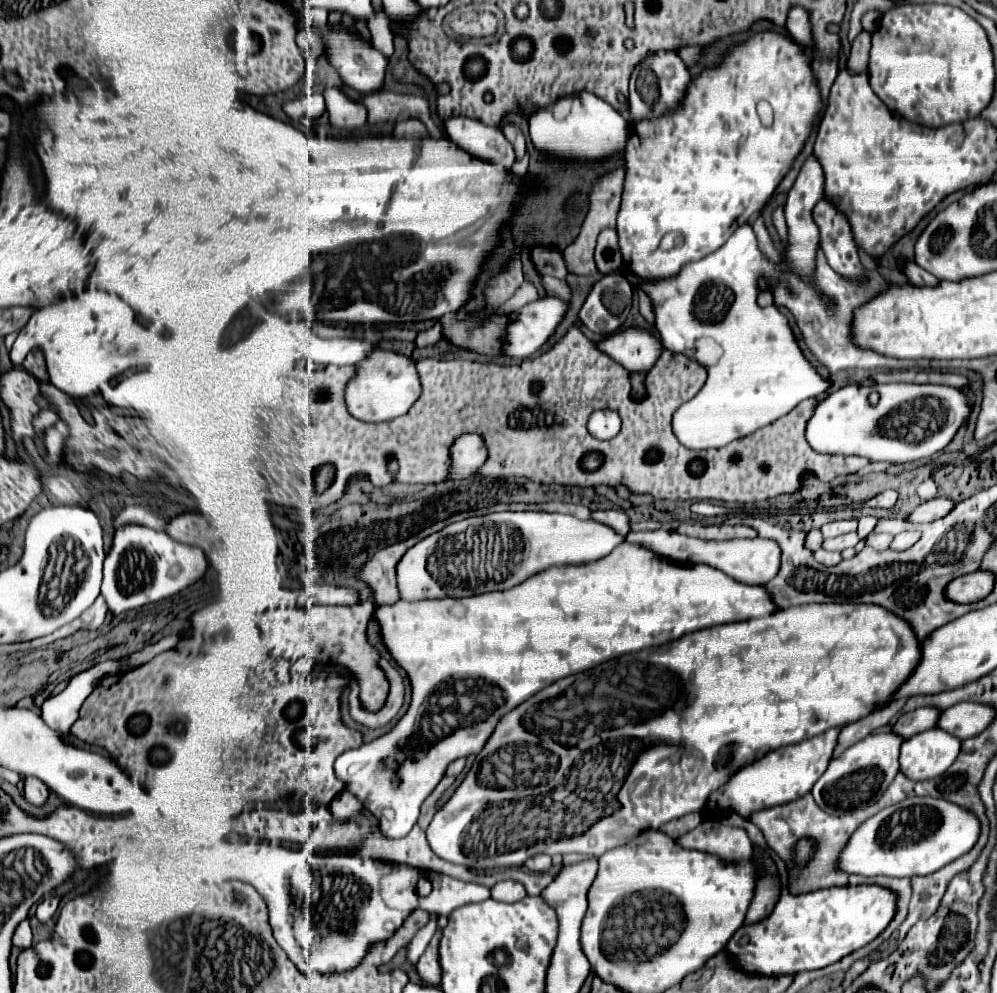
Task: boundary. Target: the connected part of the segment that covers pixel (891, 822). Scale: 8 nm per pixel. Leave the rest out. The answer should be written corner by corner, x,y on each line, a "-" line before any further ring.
906,798
864,820
838,856
838,870
860,876
926,876
968,852
980,834
978,818
942,798

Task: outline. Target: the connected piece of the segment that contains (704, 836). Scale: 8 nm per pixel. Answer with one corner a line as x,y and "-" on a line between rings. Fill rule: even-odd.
704,820
698,828
676,840
684,848
694,848
720,856
722,860
748,860
754,846
742,828
732,828
716,820

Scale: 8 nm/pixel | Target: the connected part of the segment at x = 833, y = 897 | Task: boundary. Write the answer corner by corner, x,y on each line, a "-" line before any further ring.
882,886
824,888
796,896
782,890
772,914
756,924
742,926
726,944
726,952
736,968
748,974
782,976
818,970
872,942
890,924
894,912
896,896

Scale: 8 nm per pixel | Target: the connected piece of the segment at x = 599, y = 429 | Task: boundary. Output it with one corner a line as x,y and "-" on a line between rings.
598,410
598,416
588,418
588,432
598,440
610,440
620,432
620,416
614,410

